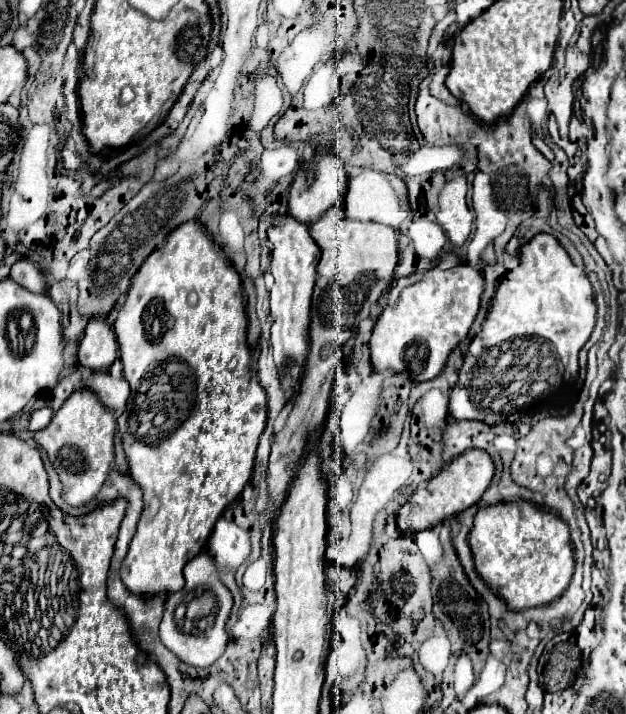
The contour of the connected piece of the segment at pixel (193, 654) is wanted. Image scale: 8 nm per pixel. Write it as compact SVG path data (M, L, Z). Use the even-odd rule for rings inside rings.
M200 552L184 566L186 584L182 590L172 592L164 604L164 618L160 622L160 640L172 650L180 660L190 666L212 666L226 648L228 634L224 632L224 624L230 616L232 594L218 578L218 568L214 558L208 552ZM184 606L184 614L176 616L176 610Z

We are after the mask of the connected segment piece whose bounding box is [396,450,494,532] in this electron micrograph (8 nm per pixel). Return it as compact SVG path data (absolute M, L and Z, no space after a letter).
M482 450L462 452L462 456L456 456L452 462L448 462L440 474L436 474L426 484L422 484L410 496L410 500L400 508L398 518L396 518L400 530L402 532L426 530L454 514L460 514L462 510L478 504L482 494L490 486L492 476L494 476L494 462L488 456L488 452L482 452Z

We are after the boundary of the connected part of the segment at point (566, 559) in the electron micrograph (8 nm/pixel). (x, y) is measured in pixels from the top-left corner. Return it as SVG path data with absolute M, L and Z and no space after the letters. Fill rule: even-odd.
M528 500L480 508L470 530L470 548L478 574L506 600L508 608L524 610L550 604L566 590L574 574L574 550L568 524Z

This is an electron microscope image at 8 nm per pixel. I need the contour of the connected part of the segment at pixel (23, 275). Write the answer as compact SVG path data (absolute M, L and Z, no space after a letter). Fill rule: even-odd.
M22 258L18 264L14 264L14 268L10 272L10 278L14 282L22 284L30 292L36 292L36 294L44 294L46 292L46 282L42 278L42 272L40 272L38 264L28 260L28 258Z

